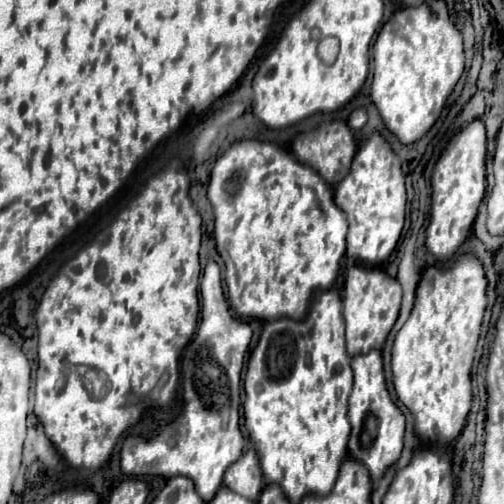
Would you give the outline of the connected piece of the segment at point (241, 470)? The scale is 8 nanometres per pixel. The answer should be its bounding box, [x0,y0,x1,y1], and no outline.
[223,450,263,502]

